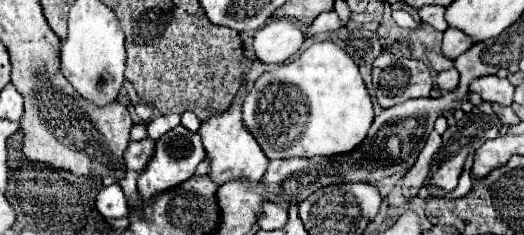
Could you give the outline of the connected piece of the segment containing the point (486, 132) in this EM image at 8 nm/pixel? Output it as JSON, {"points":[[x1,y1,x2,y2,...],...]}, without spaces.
{"points":[[481,103,479,107,473,107,471,113,465,115,465,121,457,121,455,125,447,127,447,131,443,133,443,145,441,145,441,149,435,153,435,157,431,161,431,169,429,169,429,175,427,175,425,183,423,183,423,187,419,189,419,197,421,199,429,197,429,185,445,189,445,191,453,191,457,187,459,175,463,173,463,163,465,163,467,155,471,151,477,151,487,139,495,139,499,129,501,129,501,125,499,125,497,115,493,113,489,103]]}

